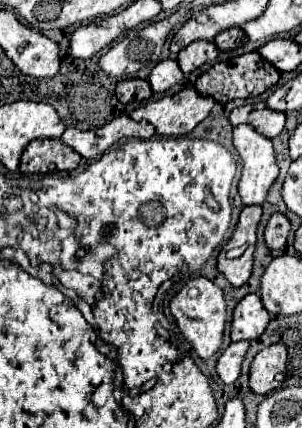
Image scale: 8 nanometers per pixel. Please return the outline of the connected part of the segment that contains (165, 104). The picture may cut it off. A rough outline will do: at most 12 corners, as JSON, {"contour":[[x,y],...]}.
{"contour":[[182,88],[130,112],[160,136],[190,134],[214,98]]}

